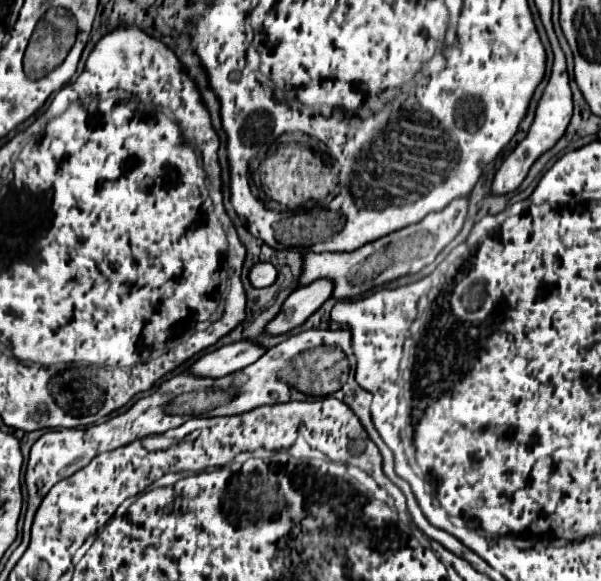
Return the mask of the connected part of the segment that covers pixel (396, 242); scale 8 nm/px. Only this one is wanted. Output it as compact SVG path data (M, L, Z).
M459 198L453 200L445 210L431 212L421 222L391 232L379 240L373 240L357 248L355 252L323 252L323 254L307 252L303 254L303 270L297 284L309 286L311 282L315 282L315 278L331 278L335 286L335 294L331 294L331 298L345 300L369 292L371 288L377 288L381 284L393 282L405 274L417 274L421 268L431 264L437 258L437 254L459 234L465 214L467 214L467 198Z

